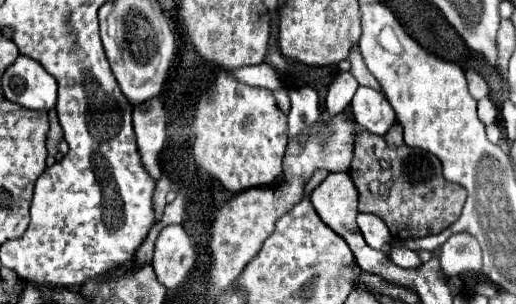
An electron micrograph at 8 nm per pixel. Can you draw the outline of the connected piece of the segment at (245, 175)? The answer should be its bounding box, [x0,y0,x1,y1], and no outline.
[193,71,287,193]

